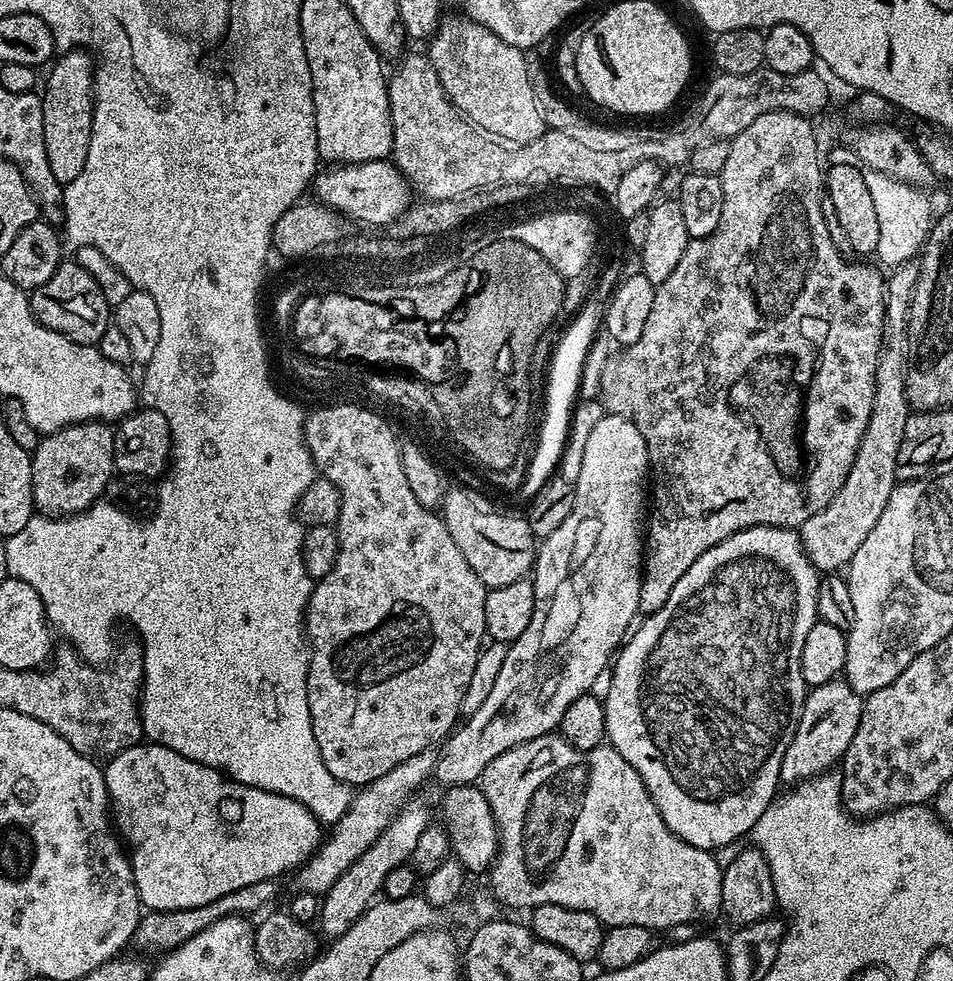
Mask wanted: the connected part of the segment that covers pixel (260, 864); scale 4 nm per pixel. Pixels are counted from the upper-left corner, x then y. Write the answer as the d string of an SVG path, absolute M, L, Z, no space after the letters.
M155 742L133 744L130 748L123 748L117 756L111 757L107 764L103 769L103 773L104 781L108 787L110 812L114 817L115 827L118 829L123 843L130 849L130 863L134 874L134 882L140 895L140 903L145 909L154 912L169 912L170 910L206 906L226 894L237 892L240 888L250 886L250 882L262 882L263 880L280 878L283 872L288 872L293 867L292 872L297 866L303 865L322 844L322 837L320 838L322 825L312 815L311 810L306 805L300 804L297 800L291 800L289 796L283 796L277 792L267 792L261 788L240 784L236 780L231 780L229 776L224 775L217 768L194 762L190 758L170 750L165 744L157 744Z

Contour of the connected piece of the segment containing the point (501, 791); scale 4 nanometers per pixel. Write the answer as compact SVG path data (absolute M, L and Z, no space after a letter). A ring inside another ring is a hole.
M559 735L539 736L533 740L516 744L513 748L508 748L502 754L498 754L498 758L494 758L484 768L478 781L478 787L488 800L498 833L498 851L490 869L490 877L492 876L490 892L499 903L501 900L504 904L513 904L516 908L524 908L523 910L531 910L537 904L557 904L567 908L586 910L594 914L594 918L598 918L605 926L637 924L653 930L672 928L675 924L688 924L691 920L700 920L703 916L708 916L712 911L720 908L722 878L724 877L721 861L716 861L712 857L715 855L709 849L690 846L685 840L672 833L670 826L666 826L662 814L658 814L658 806L654 806L638 770L634 770L634 766L630 766L630 762L626 762L626 758L622 758L622 754L618 754L615 748L601 746L583 752L560 739Z

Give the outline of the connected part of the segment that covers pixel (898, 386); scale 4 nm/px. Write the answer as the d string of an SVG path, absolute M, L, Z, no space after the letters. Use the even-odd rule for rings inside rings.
M908 261L893 269L887 277L884 313L886 347L880 357L880 371L876 374L874 407L866 434L860 439L858 454L854 458L852 469L842 490L838 490L836 497L826 507L798 529L800 542L808 561L824 574L835 573L851 564L854 554L858 554L858 546L866 542L866 534L874 530L874 522L882 518L882 510L886 510L886 502L898 483L896 479L898 446L902 442L902 434L906 430L906 422L910 415L910 405L904 385L908 307L919 273L919 263Z

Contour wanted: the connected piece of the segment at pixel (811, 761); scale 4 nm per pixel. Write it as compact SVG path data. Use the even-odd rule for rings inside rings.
M835 678L809 687L794 727L790 732L780 767L780 778L785 785L792 786L802 780L827 773L832 763L843 761L844 752L854 738L860 715L864 709L861 693L855 692L847 679Z

